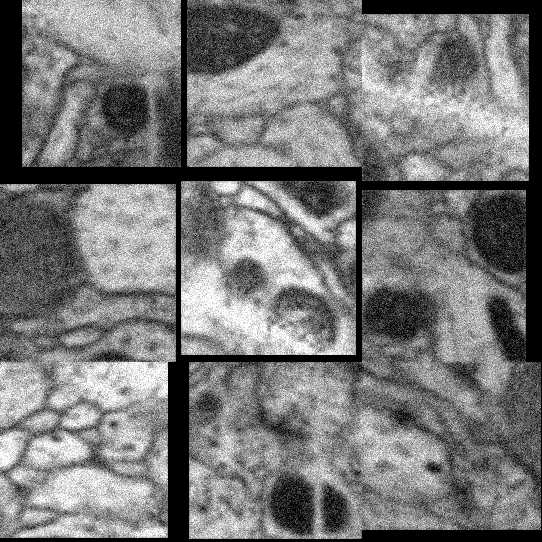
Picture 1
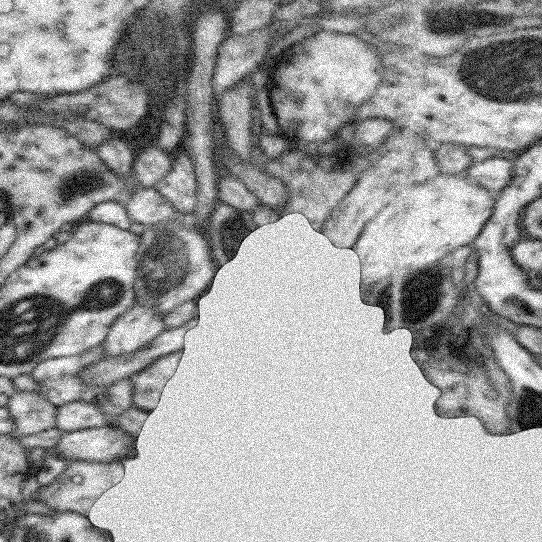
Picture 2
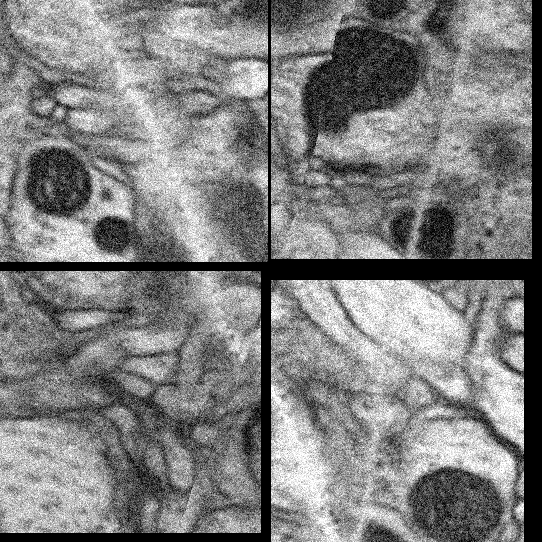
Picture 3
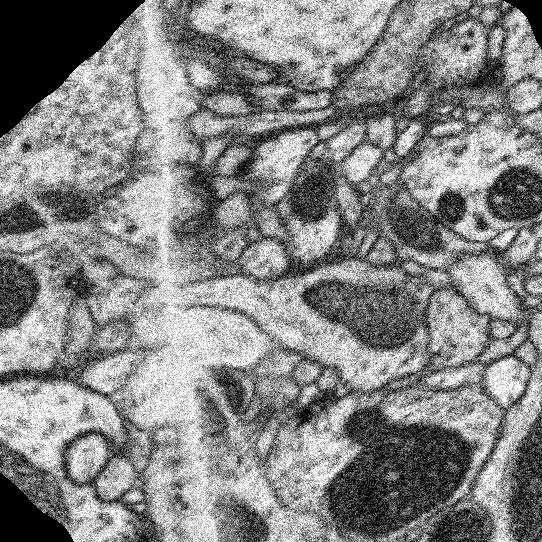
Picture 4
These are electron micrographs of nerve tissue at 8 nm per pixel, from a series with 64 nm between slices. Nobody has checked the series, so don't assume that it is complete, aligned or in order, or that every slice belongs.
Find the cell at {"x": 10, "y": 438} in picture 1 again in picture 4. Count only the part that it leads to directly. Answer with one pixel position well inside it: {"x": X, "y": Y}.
{"x": 508, "y": 377}

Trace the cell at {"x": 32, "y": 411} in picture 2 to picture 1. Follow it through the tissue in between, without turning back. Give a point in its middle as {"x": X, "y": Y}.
{"x": 129, "y": 436}

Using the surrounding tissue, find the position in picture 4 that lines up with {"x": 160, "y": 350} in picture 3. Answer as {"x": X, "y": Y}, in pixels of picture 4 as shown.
{"x": 353, "y": 155}

